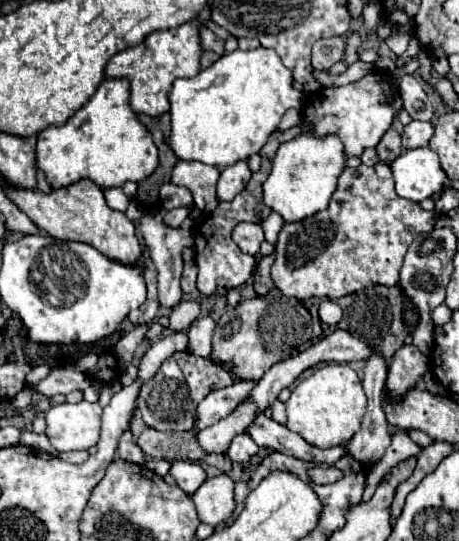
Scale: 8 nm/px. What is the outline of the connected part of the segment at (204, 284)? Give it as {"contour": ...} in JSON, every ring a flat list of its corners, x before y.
{"contour":[[300,125,284,131,284,133,278,133,274,131,268,139,268,143,262,147,260,151,260,157,262,157,262,167,258,173,252,175,252,179,248,181,246,189,242,193,238,193,232,201,222,201,218,205,218,209,212,213,212,215,206,215,198,225,196,225,196,231,194,231,194,249,196,249,196,263,198,263,198,289,200,293,204,295,212,295,216,289,234,289,242,283,246,283,256,267,256,259,252,255,244,255,236,243,230,239,230,229,240,223,240,221,264,221,268,215,270,215,270,209,264,205,262,201,262,183,266,181,268,173,270,173,270,165,272,165,272,159,276,155,276,149,284,143,284,141,290,141,294,139,298,133,300,133]]}

